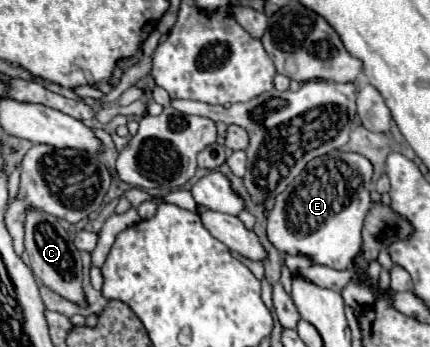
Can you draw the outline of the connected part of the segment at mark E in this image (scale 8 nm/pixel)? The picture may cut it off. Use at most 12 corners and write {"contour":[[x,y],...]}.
{"contour":[[333,150],[275,196],[267,238],[347,270],[373,166]]}

